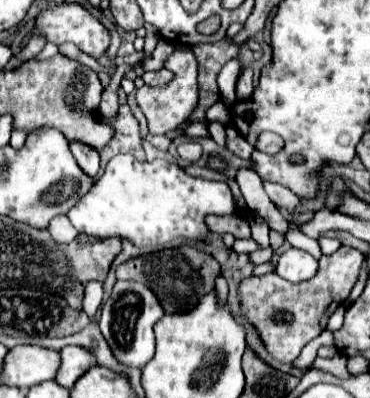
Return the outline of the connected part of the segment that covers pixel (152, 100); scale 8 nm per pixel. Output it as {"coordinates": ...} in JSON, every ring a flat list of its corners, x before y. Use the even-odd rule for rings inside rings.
{"coordinates":[[178,47,174,49,174,53,166,59,164,63,166,69,174,71,176,77,170,85,166,85,164,89,158,87,158,89,152,89,148,85,144,85,142,89,138,89,136,97,138,97,138,105,142,107,146,119,148,119,148,131,150,135,164,135,166,131,172,131,176,127,180,127,182,123,186,123,188,119,188,113,194,111,196,107,196,99,198,99,198,83,196,83,196,57,194,57,194,51,190,47]]}

